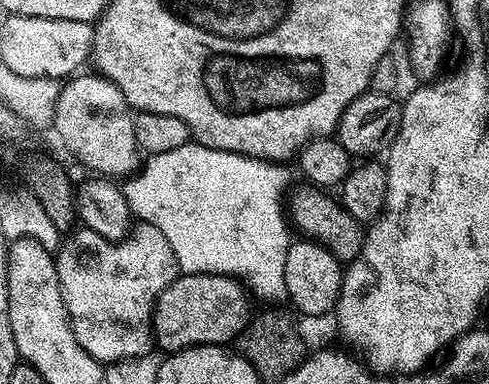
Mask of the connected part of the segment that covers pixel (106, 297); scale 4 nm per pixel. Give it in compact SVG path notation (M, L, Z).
M138 222L124 239L116 241L99 237L99 233L88 229L74 230L55 252L57 276L61 296L75 333L75 341L83 345L86 356L101 365L115 364L122 360L137 359L152 352L153 308L157 296L162 295L179 278L175 253L167 245L167 237L149 223Z

